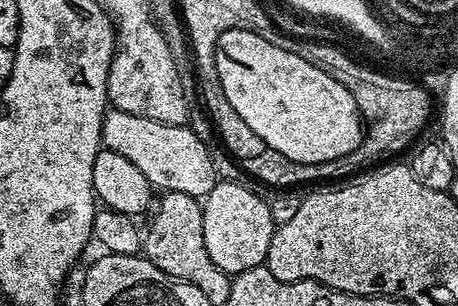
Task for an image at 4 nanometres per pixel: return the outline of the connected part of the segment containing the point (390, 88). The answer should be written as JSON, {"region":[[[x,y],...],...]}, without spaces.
{"region":[[[350,58],[345,64],[324,64],[322,69],[327,74],[331,74],[331,78],[335,78],[349,93],[351,98],[355,98],[357,103],[357,111],[361,113],[362,121],[364,121],[364,135],[361,137],[361,145],[358,146],[351,154],[347,154],[338,160],[331,162],[295,162],[295,158],[287,158],[287,154],[279,154],[279,150],[271,150],[267,147],[262,147],[262,150],[255,158],[247,158],[243,162],[243,168],[246,168],[254,177],[256,183],[265,184],[269,190],[280,190],[282,188],[297,188],[301,184],[313,184],[309,186],[317,186],[320,180],[329,180],[325,182],[345,182],[350,178],[382,163],[377,154],[381,150],[395,146],[402,146],[401,142],[409,136],[405,134],[411,128],[418,128],[421,133],[424,133],[429,120],[429,100],[431,102],[430,93],[425,90],[419,83],[414,83],[409,78],[396,80],[393,76],[382,74],[379,78],[371,78],[371,73],[374,69],[369,66],[357,64],[357,60]]]}

